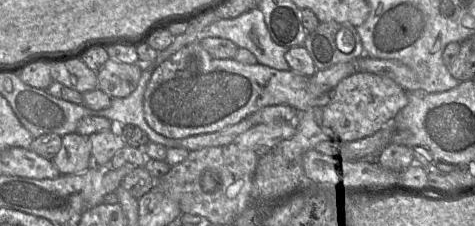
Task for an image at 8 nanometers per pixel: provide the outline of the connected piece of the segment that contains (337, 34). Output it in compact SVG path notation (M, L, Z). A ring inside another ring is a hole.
M320 22L313 32L307 34L303 46L316 71L357 61L365 55L357 28L348 22Z

